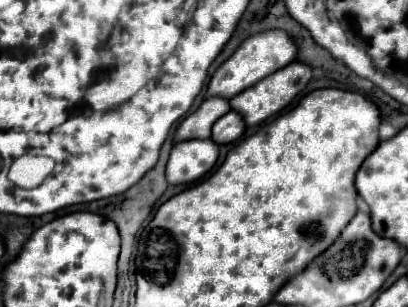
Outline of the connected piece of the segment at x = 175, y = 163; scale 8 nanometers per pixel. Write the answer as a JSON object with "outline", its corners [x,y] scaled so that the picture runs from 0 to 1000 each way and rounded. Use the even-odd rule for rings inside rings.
{"outline":[[[471,453],[471,466],[431,466],[407,537],[407,590],[412,603],[475,596],[525,544],[529,518],[534,472],[520,466],[520,453]]]}

